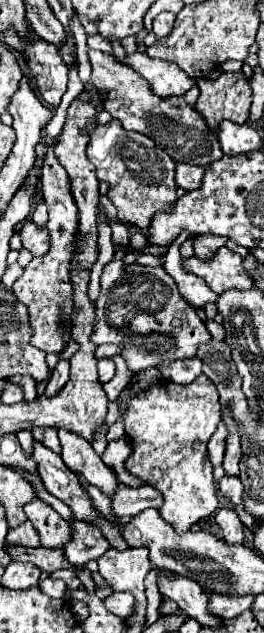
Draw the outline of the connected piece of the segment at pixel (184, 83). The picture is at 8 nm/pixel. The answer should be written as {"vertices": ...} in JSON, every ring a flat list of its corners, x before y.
{"vertices":[[145,53,128,54,122,62,137,71,143,79,147,79,153,87,153,93,161,99,185,95,195,83,189,75,185,75,183,69,179,69,179,65,173,65,171,61,151,59]]}

